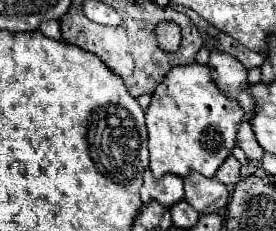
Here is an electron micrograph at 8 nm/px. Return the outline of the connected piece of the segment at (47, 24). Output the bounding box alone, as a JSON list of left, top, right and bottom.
[39,20,61,40]

